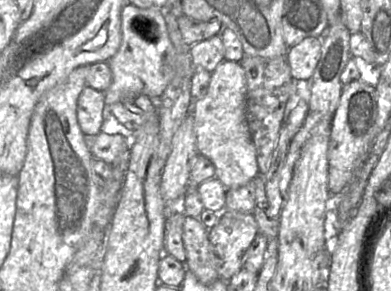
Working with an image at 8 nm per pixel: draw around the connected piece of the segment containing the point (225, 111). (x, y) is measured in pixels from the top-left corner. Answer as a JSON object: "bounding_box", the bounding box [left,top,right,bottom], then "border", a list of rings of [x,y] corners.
{"bounding_box":[192,60,260,189],"border":[[[223,60],[211,73],[205,96],[192,102],[196,146],[215,167],[215,177],[226,189],[237,188],[260,174],[256,149],[246,120],[246,77],[239,62]]]}

